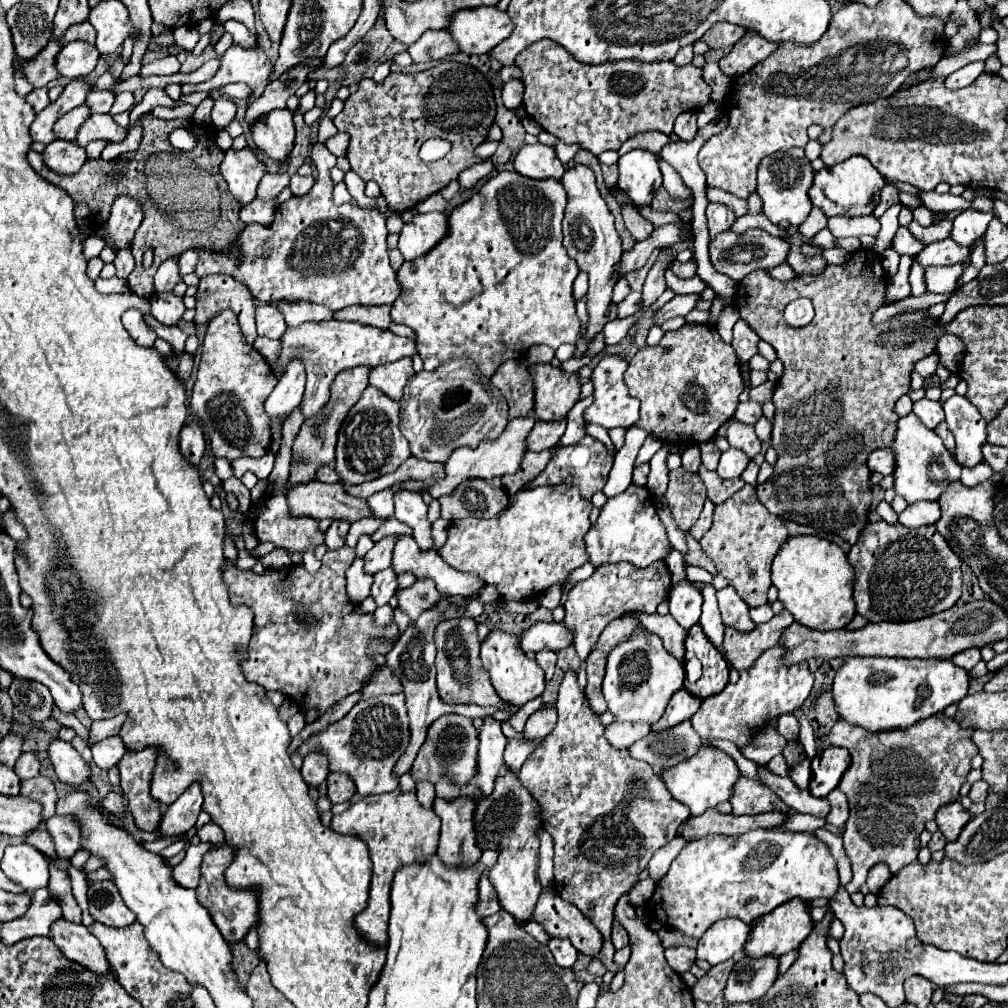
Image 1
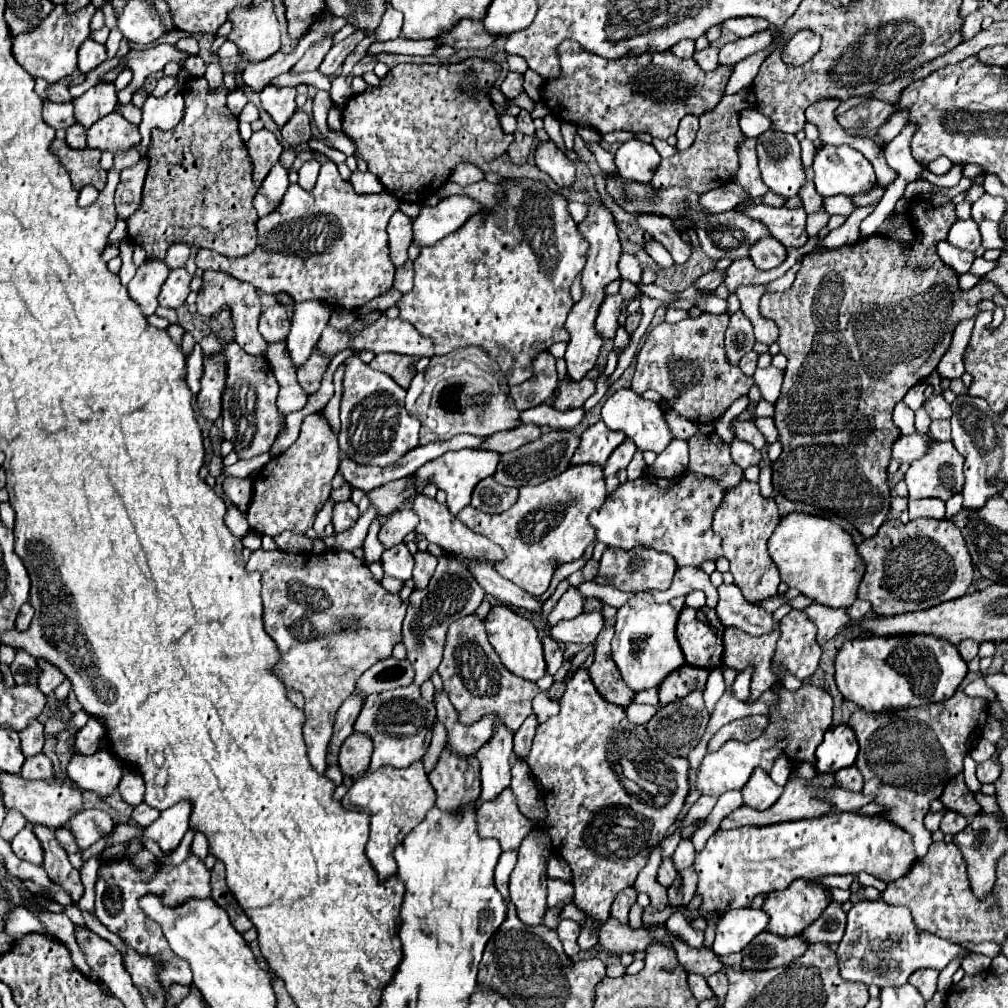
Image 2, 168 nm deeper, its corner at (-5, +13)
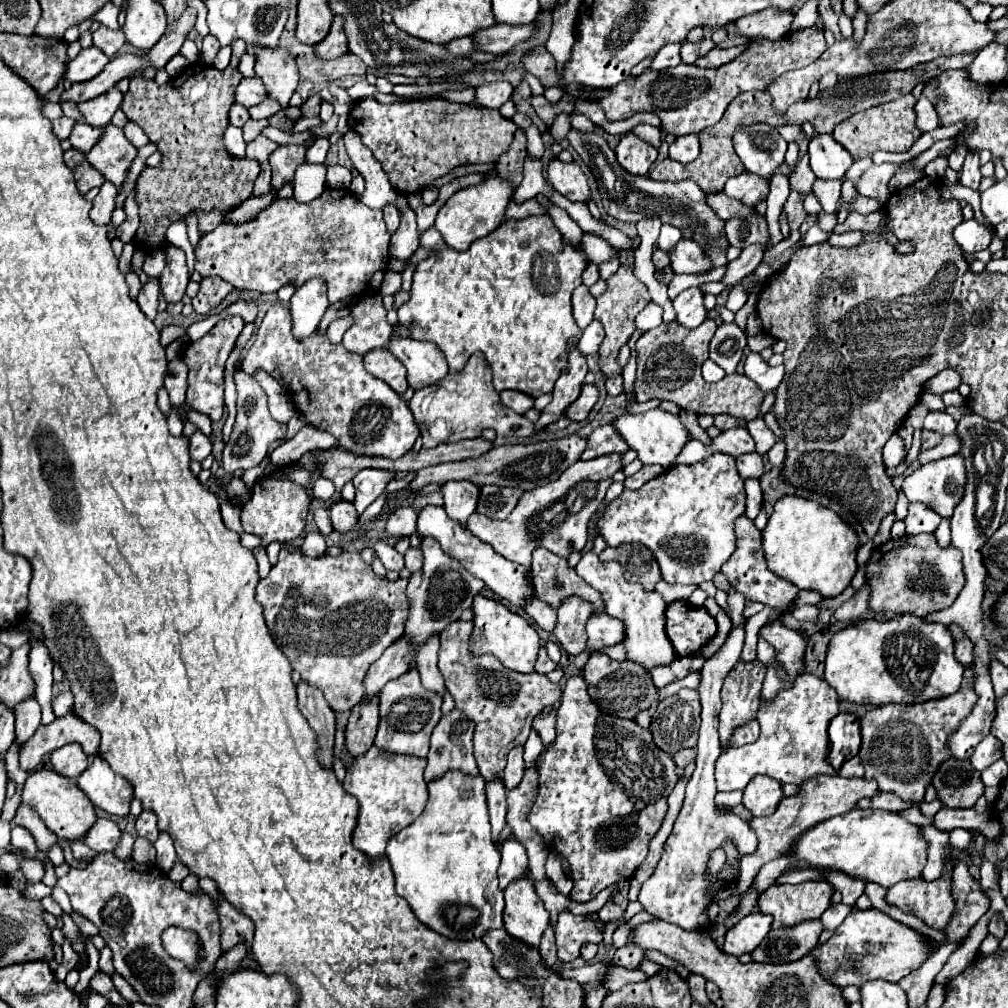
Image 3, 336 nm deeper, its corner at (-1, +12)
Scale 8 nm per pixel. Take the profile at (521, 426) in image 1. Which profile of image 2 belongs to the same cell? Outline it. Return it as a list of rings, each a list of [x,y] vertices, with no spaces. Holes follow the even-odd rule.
[[[465,448],[459,452],[447,452],[445,456],[439,456],[437,460],[431,460],[429,464],[421,466],[413,474],[413,484],[417,484],[417,490],[421,490],[429,482],[429,476],[433,476],[433,484],[437,488],[445,490],[445,494],[447,494],[447,506],[449,506],[451,514],[457,516],[471,502],[471,494],[473,494],[473,488],[477,486],[477,482],[491,476],[491,472],[497,468],[497,460],[499,460],[497,452],[481,452],[477,448],[475,450]]]

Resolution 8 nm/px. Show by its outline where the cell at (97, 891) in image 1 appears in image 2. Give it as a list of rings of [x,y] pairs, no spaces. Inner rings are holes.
[[[191,854],[189,860],[181,864],[181,868],[169,868],[167,864],[159,864],[159,862],[151,862],[145,868],[135,868],[127,858],[120,859],[101,863],[97,884],[95,884],[95,914],[107,930],[123,938],[137,954],[151,956],[155,962],[163,964],[163,968],[159,970],[159,984],[165,990],[165,998],[169,1000],[171,984],[191,986],[193,976],[191,976],[191,970],[187,968],[187,962],[171,952],[161,932],[161,926],[141,910],[139,898],[147,894],[155,894],[155,896],[161,896],[165,900],[165,906],[169,908],[177,908],[191,898],[209,898],[211,896],[209,870],[201,860],[195,858],[195,854]]]

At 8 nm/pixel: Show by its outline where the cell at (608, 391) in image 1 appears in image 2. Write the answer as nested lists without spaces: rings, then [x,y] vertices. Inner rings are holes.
[[[625,388],[625,390],[617,390],[613,396],[607,398],[607,402],[603,404],[603,422],[607,424],[607,428],[611,430],[619,430],[623,432],[627,438],[631,438],[635,442],[635,446],[645,452],[645,450],[651,450],[655,454],[663,452],[669,442],[673,440],[671,436],[671,430],[665,422],[665,412],[663,408],[657,404],[657,402],[649,402],[649,400],[643,400],[639,394],[635,394],[633,390]]]

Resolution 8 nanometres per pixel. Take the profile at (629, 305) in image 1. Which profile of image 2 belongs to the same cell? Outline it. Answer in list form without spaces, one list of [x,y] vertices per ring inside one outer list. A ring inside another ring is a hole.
[[[613,294],[607,296],[599,308],[599,316],[597,316],[597,324],[595,324],[595,332],[603,338],[603,340],[613,340],[615,332],[617,332],[617,318],[619,318],[619,310],[621,310],[623,298],[621,294]]]

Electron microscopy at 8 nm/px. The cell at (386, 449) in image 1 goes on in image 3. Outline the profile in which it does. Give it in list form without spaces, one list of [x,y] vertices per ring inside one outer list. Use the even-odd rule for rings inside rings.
[[[275,303],[265,313],[255,343],[241,361],[241,367],[249,375],[255,369],[265,369],[271,377],[275,377],[281,387],[287,387],[287,391],[293,395],[295,407],[309,419],[309,423],[323,431],[329,431],[339,441],[339,447],[343,447],[345,451],[353,451],[357,455],[381,455],[387,459],[399,459],[413,447],[419,437],[419,427],[411,409],[407,407],[407,401],[403,401],[401,395],[389,389],[389,385],[385,385],[381,379],[365,373],[361,355],[347,351],[343,345],[331,345],[327,335],[319,333],[313,333],[305,341],[295,341],[291,335],[289,307],[281,303]]]

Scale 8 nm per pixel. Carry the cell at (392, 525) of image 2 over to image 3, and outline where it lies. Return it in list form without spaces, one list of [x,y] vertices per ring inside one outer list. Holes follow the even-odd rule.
[[[399,507],[389,515],[385,533],[397,539],[407,537],[415,533],[415,521],[417,521],[417,511],[413,511],[413,507]]]

